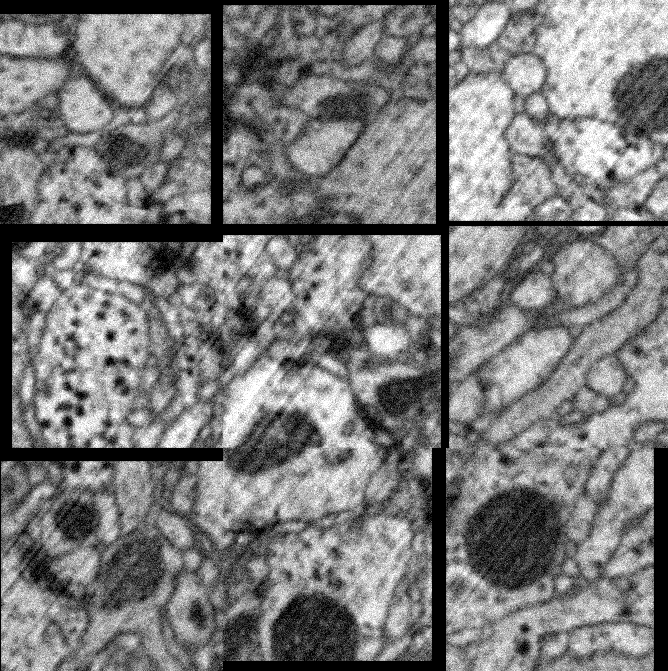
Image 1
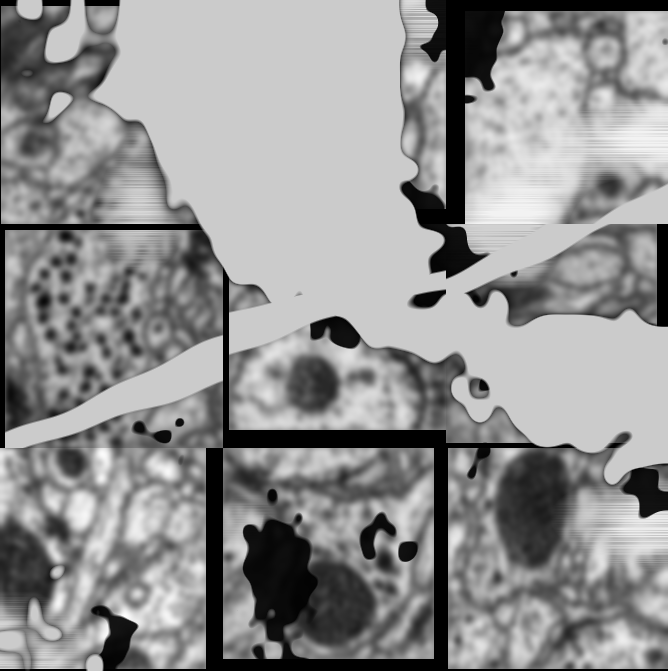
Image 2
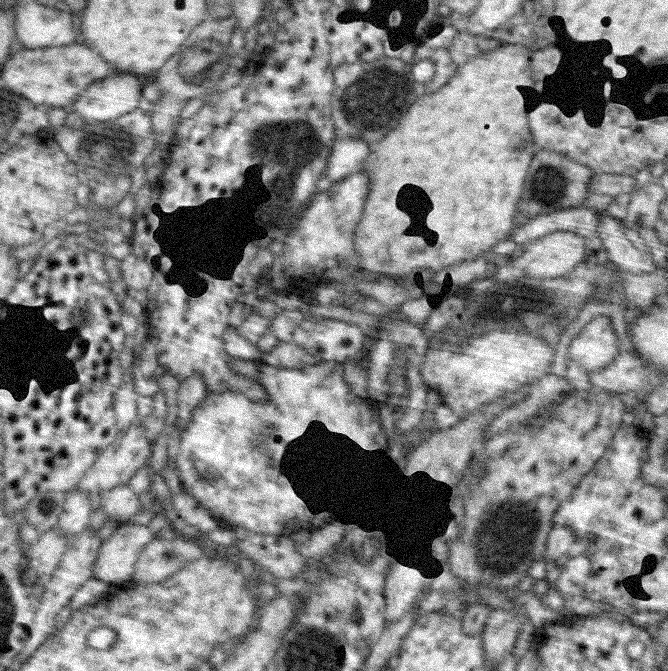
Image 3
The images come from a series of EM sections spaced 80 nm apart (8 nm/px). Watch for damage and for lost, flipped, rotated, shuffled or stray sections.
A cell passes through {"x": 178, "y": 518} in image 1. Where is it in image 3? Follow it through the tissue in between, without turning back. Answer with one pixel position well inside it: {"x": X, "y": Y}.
{"x": 121, "y": 504}

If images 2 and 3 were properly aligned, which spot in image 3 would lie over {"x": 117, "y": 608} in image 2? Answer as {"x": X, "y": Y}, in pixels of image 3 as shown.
{"x": 80, "y": 650}

